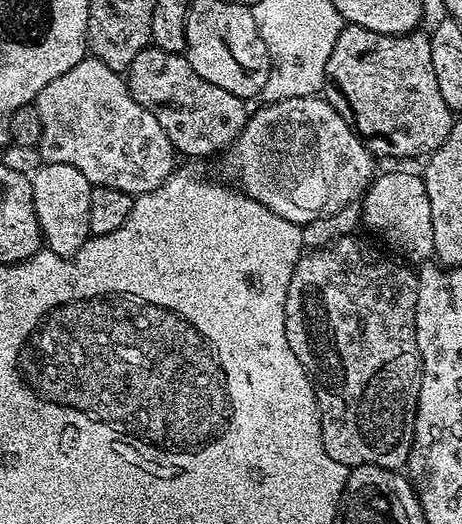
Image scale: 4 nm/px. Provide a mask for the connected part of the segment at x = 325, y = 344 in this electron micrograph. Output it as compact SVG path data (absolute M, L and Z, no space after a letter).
M348 235L339 241L332 242L323 249L312 249L304 252L293 271L293 279L289 283L289 291L285 299L285 339L289 339L289 347L293 347L293 355L305 367L311 385L315 389L315 398L319 408L319 422L321 423L321 439L325 451L337 463L348 467L356 465L376 465L386 469L402 470L409 459L409 451L413 443L413 427L415 426L415 412L417 399L421 391L423 378L423 364L417 347L415 334L415 312L417 311L417 291L419 279L416 270L406 269L395 261L390 261L383 253L378 253L371 245L358 241L358 236Z

